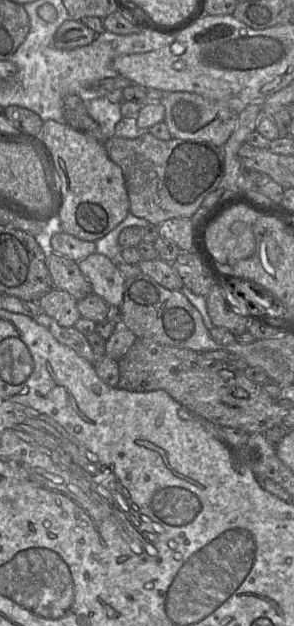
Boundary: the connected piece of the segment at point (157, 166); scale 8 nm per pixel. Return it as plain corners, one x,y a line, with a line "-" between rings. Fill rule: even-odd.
144,131
134,139
114,135
103,144
109,158
123,172
129,198
129,213
157,226
171,218
191,218
206,196
219,188
225,172
223,146
216,146
206,141
188,141
176,138
160,140

